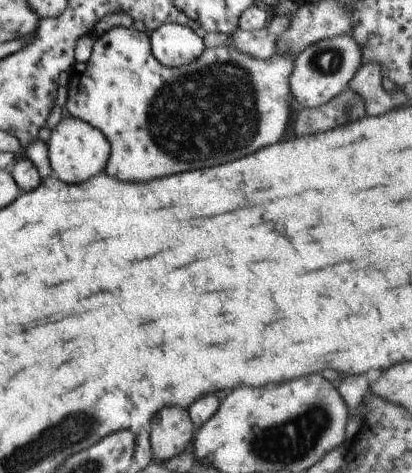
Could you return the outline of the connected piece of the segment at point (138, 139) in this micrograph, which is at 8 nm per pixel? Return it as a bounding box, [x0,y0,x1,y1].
[65,26,295,181]

